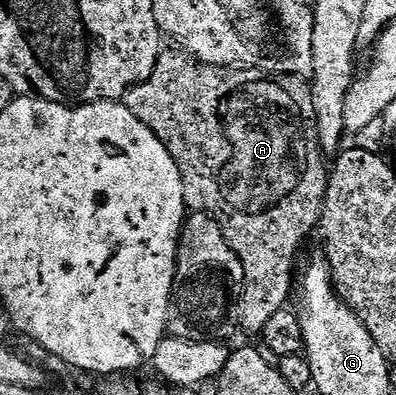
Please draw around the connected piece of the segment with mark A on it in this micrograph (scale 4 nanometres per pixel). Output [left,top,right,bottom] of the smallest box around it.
[124,49,328,337]

